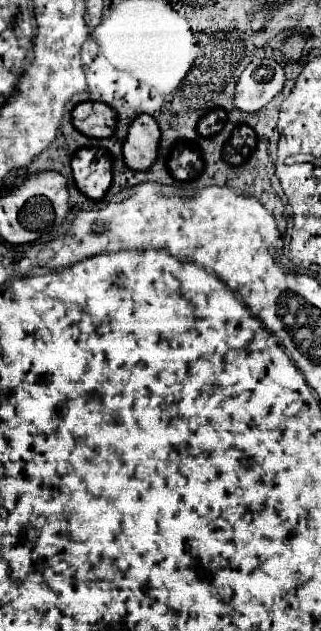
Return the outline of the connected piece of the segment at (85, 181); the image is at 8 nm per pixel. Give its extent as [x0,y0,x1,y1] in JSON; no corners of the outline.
[71,148,111,200]

